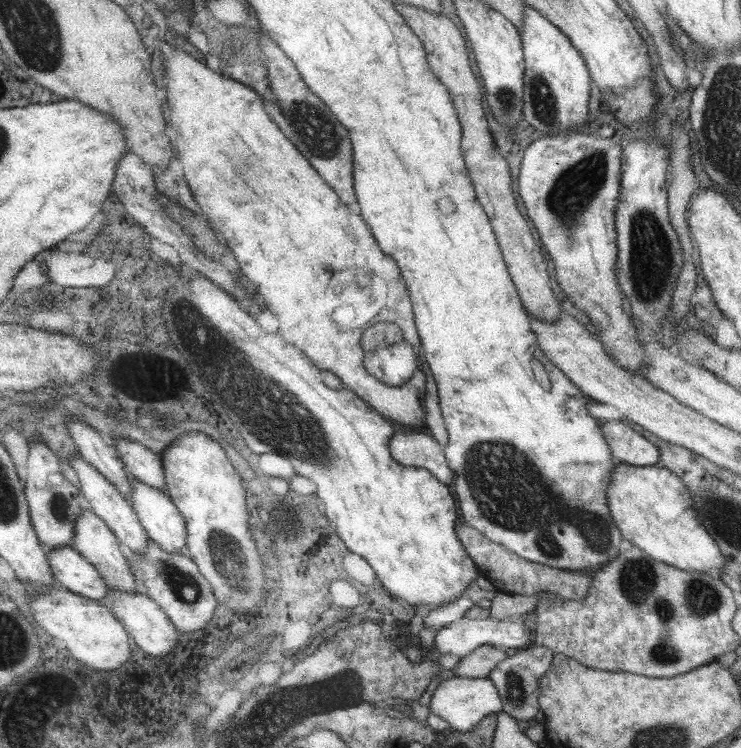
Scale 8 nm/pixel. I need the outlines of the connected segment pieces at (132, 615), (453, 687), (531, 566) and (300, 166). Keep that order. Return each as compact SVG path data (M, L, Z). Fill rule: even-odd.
M113 590L109 598L113 598L116 614L131 632L134 640L140 642L142 648L148 648L148 652L156 652L156 656L168 656L176 648L180 648L182 632L176 628L176 624L161 604L148 593Z
M452 677L443 680L436 688L430 703L430 712L450 724L450 730L468 732L484 717L502 712L502 701L498 689L490 678Z
M462 523L462 526L458 526L455 531L458 540L479 568L480 575L486 576L496 586L497 591L526 596L546 591L563 599L574 600L583 599L588 594L591 571L561 571L558 568L530 562L518 557L515 552L509 551L506 547L502 547L500 543L491 541L476 528L466 526L466 523Z
M166 47L167 52L167 64L166 67L166 80L168 85L168 118L175 139L174 145L178 150L179 160L183 163L183 168L186 172L186 177L191 184L191 187L195 192L195 199L199 202L201 209L204 214L209 218L211 224L214 224L216 232L219 232L221 236L230 244L231 250L236 254L237 259L241 265L240 270L245 272L248 279L250 279L258 289L258 294L263 302L268 306L268 310L275 315L279 321L278 332L286 337L286 340L292 342L300 349L304 349L304 352L308 352L308 356L311 357L312 362L318 368L323 369L325 376L326 372L335 373L343 382L344 386L347 386L350 390L356 392L356 396L361 397L372 409L380 413L383 417L393 421L397 427L401 429L409 430L421 430L427 429L426 424L426 411L424 406L426 396L426 372L424 372L425 366L429 364L424 361L422 356L422 346L419 338L419 329L415 323L414 305L411 300L411 291L407 287L406 281L403 279L403 274L399 268L399 265L395 262L395 257L388 256L383 249L379 247L379 243L374 240L375 236L372 236L372 232L368 230L368 224L362 222L360 218L361 214L354 214L352 208L348 204L342 201L340 193L331 185L328 181L320 174L319 169L315 167L315 164L298 148L294 142L290 142L290 138L282 132L282 128L272 120L272 116L268 114L266 110L266 102L264 97L251 85L242 84L238 80L234 80L232 77L227 77L226 74L215 72L208 68L206 63L200 62L198 58L190 55L190 53L184 51L181 48ZM358 271L366 271L370 274L377 274L380 278L385 280L387 284L387 299L386 305L380 310L379 314L374 317L370 322L367 322L362 327L356 328L356 274ZM380 321L394 322L397 324L403 332L403 338L410 344L415 350L419 357L419 369L414 372L412 378L408 382L405 382L402 386L392 386L384 384L381 380L378 380L375 376L372 376L363 367L363 356L365 355L364 349L361 348L361 337L363 332L368 329L373 323Z

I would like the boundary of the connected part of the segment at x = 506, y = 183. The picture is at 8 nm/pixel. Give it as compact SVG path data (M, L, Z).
M395 4L395 6L406 17L416 36L420 37L433 73L453 98L462 125L461 149L475 186L476 199L490 218L508 273L516 285L524 308L536 320L543 320L548 324L558 320L562 310L550 287L550 272L547 270L545 251L531 230L531 222L518 209L518 195L511 189L512 175L509 164L497 149L487 117L484 115L482 90L480 90L482 84L470 69L468 45L462 32L452 19L443 13L425 11L410 4Z

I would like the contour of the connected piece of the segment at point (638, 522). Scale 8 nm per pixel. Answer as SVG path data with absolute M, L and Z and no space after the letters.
M620 462L612 472L606 492L611 515L624 539L647 552L654 560L680 570L704 572L720 578L720 570L725 565L725 554L722 554L712 535L708 534L708 529L698 516L696 506L692 504L688 488L675 472L656 465L639 467Z

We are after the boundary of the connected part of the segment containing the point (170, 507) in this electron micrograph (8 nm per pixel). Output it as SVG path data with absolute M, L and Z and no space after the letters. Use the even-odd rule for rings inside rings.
M133 479L135 494L130 500L153 540L168 552L183 554L189 546L187 517L169 492Z

